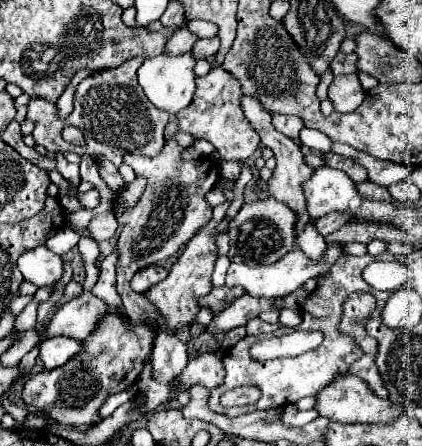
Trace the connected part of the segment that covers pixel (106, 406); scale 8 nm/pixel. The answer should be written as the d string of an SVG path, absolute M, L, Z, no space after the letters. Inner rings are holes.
M135 383L133 384L133 387L128 388L128 390L124 390L118 394L109 396L99 410L100 417L104 419L110 416L110 414L112 414L112 412L118 406L131 400L137 392L138 392L138 385L137 383Z

